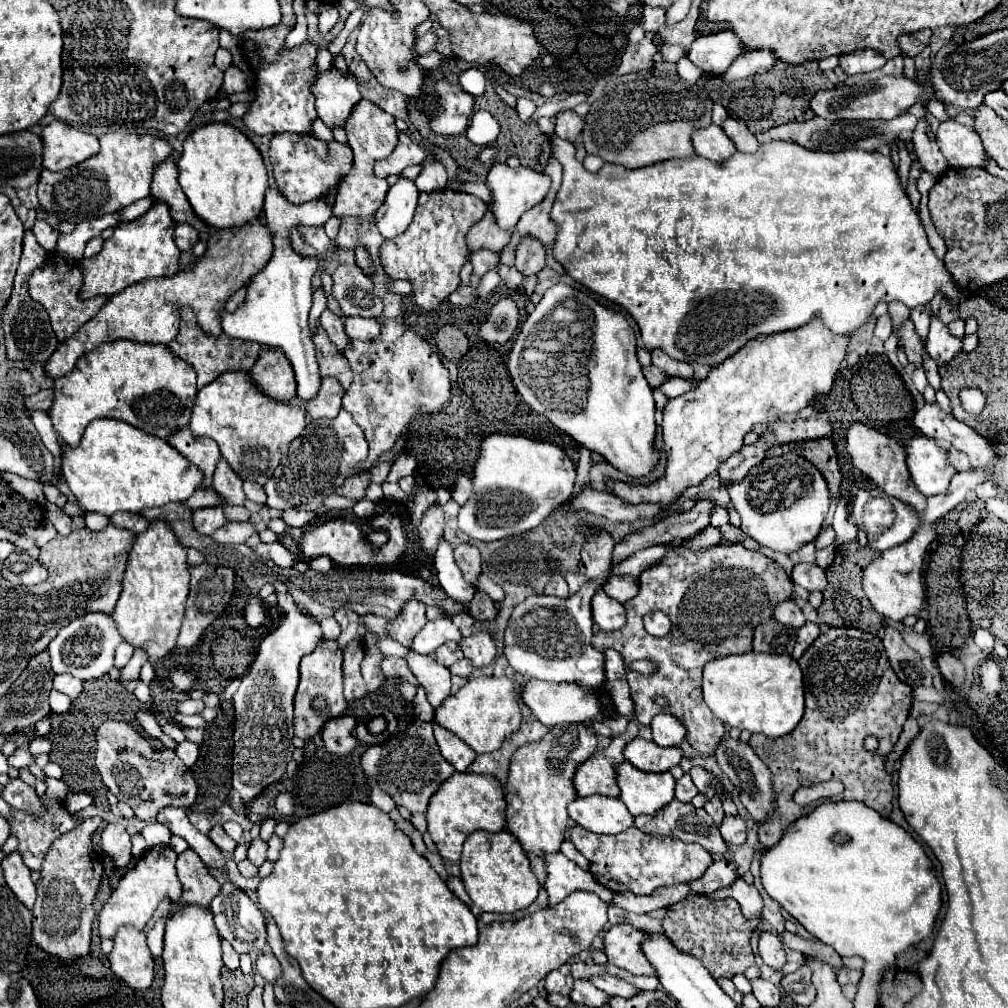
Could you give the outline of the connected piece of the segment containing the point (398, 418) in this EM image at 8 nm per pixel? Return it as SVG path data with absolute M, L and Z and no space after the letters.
M392 318L382 324L380 340L368 344L362 340L350 340L344 356L354 372L354 382L344 394L342 408L352 414L370 444L368 462L360 468L366 470L382 452L388 452L394 446L398 434L408 428L416 412L434 412L448 402L450 380L448 370L442 366L432 346L416 336L406 324Z

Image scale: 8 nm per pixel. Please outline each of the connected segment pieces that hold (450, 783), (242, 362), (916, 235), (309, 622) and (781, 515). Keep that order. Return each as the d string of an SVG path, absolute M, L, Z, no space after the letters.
M454 772L432 796L426 812L428 820L428 834L432 836L434 844L442 858L458 862L462 854L462 844L468 834L474 830L488 830L500 832L506 828L506 800L504 788L496 776L472 774L472 772Z
M182 308L182 326L180 326L180 334L168 344L168 348L182 360L186 360L188 364L194 366L196 374L198 374L198 388L210 384L212 380L216 380L220 374L228 372L228 370L244 370L248 372L258 356L260 346L256 342L246 342L246 340L238 340L238 338L230 338L226 334L220 334L218 338L210 338L206 334L200 332L196 318L192 314L192 310Z
M558 136L552 138L552 156L564 168L564 180L558 190L556 202L552 206L552 218L556 220L560 232L554 244L554 258L568 270L568 274L590 288L592 292L624 306L642 332L642 342L646 350L660 348L668 356L688 362L688 364L704 364L704 366L718 366L726 358L734 356L748 340L758 336L770 336L776 332L798 330L808 320L816 316L822 318L824 326L836 332L838 336L852 336L860 328L864 328L872 320L872 312L878 302L902 302L908 308L916 308L926 304L934 298L936 290L940 288L946 298L962 300L960 288L956 288L952 276L946 272L944 264L936 258L926 230L920 222L918 212L914 212L912 202L902 188L900 174L890 156L880 152L864 152L864 150L842 150L842 152L814 152L796 142L786 140L770 140L758 148L754 154L736 152L726 162L710 162L706 158L678 158L656 162L644 168L628 170L616 164L604 164L598 172L586 172L582 162L574 154L574 144L560 140Z
M290 594L278 596L278 604L284 610L282 620L260 642L256 660L252 662L248 674L240 682L238 692L232 698L236 716L232 734L232 786L240 792L244 804L250 804L252 798L258 796L268 784L280 780L286 772L286 764L292 760L292 704L298 686L298 664L300 658L312 652L322 640L320 624L302 608L298 608Z
M794 452L766 458L762 464L750 468L742 482L730 484L728 490L742 518L740 528L760 544L784 554L814 542L830 506L830 490L824 476L814 464Z

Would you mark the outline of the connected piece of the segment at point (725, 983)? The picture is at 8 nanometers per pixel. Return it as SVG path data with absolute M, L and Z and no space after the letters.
M719 978L717 982L727 995L729 995L738 1005L741 1004L743 994L736 990L736 987L730 979Z

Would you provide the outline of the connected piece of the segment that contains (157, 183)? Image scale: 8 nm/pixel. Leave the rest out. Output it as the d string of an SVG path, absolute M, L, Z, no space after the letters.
M168 156L164 162L156 166L150 192L156 198L156 202L164 202L170 206L170 216L174 222L184 222L184 212L190 210L190 204L178 184L176 172L176 162L172 156Z

